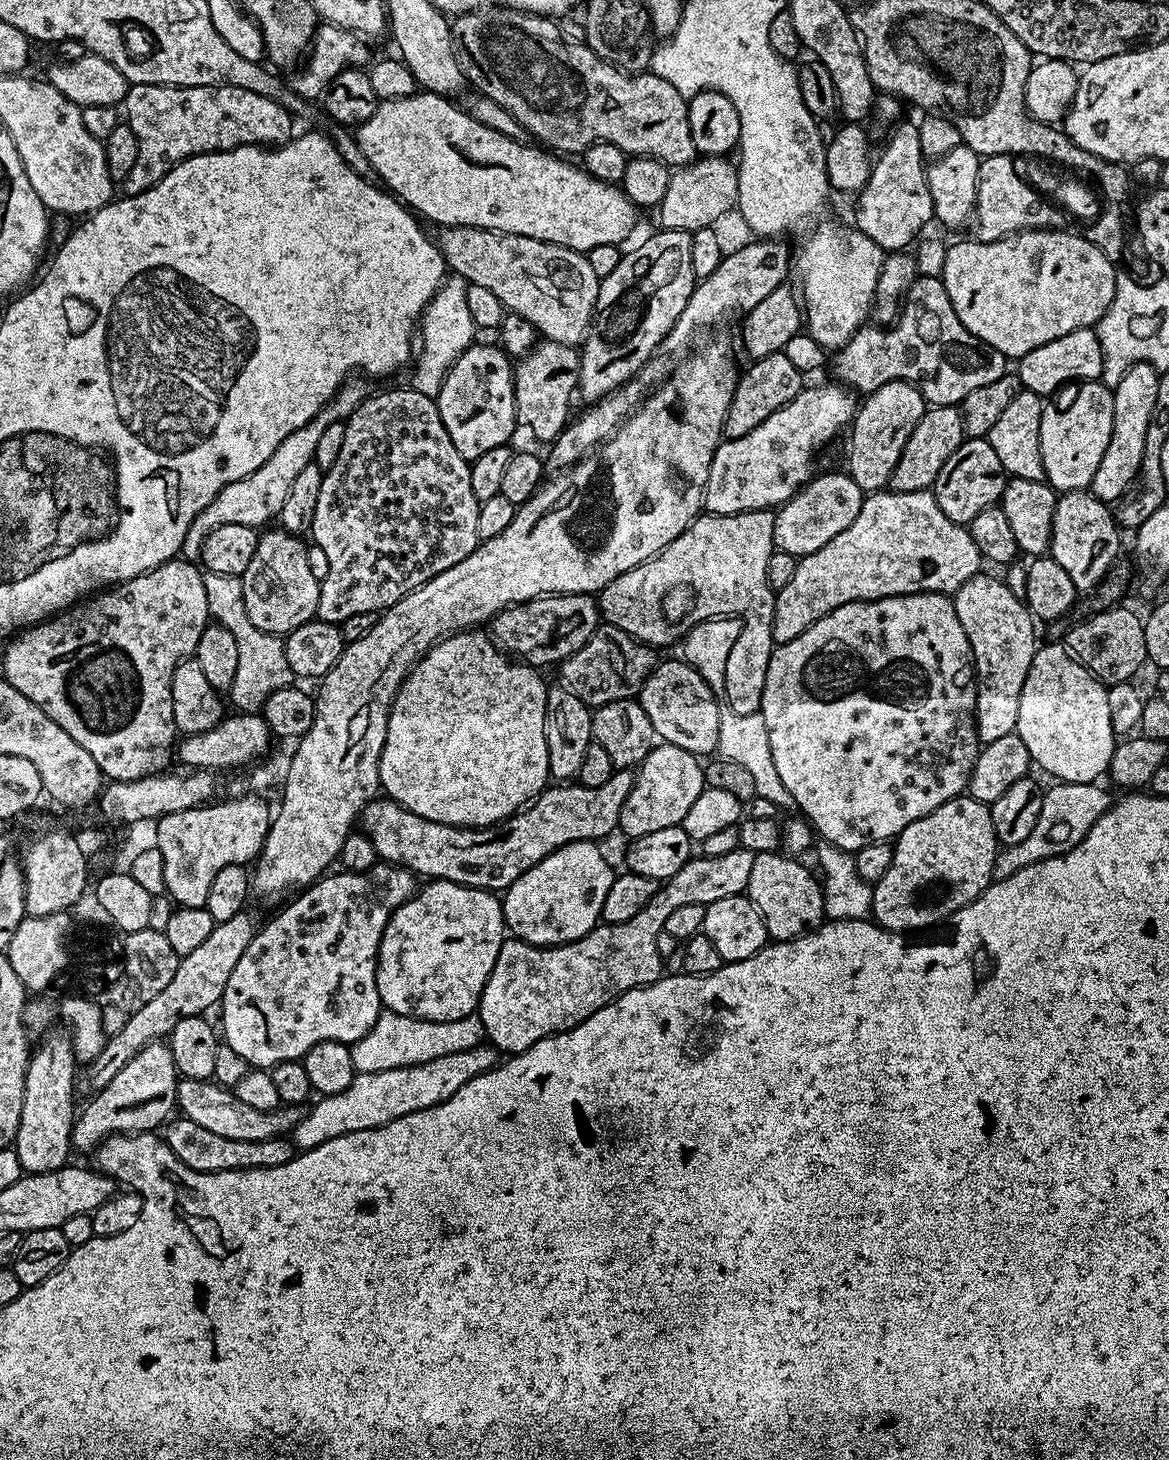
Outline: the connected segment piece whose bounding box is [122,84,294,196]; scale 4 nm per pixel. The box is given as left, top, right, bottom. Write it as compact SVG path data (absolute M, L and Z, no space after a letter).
M134 84L124 97L123 111L128 111L126 123L138 138L138 160L130 169L130 174L122 181L124 196L137 196L150 190L176 165L191 156L201 156L207 152L233 152L247 144L257 146L279 146L293 139L294 117L277 100L254 94L254 90L242 90L238 86L194 86L176 88L173 84Z

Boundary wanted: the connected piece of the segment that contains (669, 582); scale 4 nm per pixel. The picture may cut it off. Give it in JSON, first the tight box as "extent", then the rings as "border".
{"extent":[598,508,778,714],"border":[[[763,508],[733,516],[701,514],[674,542],[670,542],[652,559],[618,574],[598,593],[598,607],[605,624],[626,630],[635,640],[649,646],[683,641],[688,631],[714,616],[738,616],[742,623],[738,642],[726,658],[726,694],[723,699],[734,714],[754,714],[760,710],[762,694],[766,686],[766,670],[774,651],[772,623],[778,619],[774,589],[766,578],[766,562],[774,551],[774,522],[776,512]]]}

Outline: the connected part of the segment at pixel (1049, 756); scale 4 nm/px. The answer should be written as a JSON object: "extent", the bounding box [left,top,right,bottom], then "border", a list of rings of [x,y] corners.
{"extent":[1015,643,1118,784],"border":[[[1063,643],[1037,647],[1022,686],[1015,731],[1022,742],[1026,742],[1026,750],[1030,750],[1033,765],[1037,769],[1045,768],[1050,775],[1057,776],[1057,781],[1065,784],[1091,784],[1099,781],[1099,776],[1111,769],[1118,737],[1112,723],[1114,705],[1108,701],[1107,691],[1109,689],[1075,660]]]}

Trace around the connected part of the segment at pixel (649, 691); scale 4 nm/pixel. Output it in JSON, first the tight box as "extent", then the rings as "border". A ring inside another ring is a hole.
{"extent":[638,659,721,758],"border":[[[661,659],[644,679],[638,699],[642,710],[646,710],[646,718],[650,718],[650,726],[654,726],[657,737],[663,743],[693,752],[697,758],[711,757],[719,749],[721,701],[683,659]]]}

